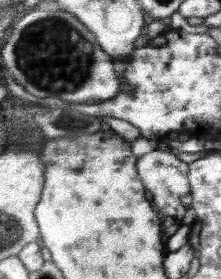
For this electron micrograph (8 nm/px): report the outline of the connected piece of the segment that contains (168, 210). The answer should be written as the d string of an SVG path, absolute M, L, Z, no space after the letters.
M155 149L139 157L137 169L147 191L153 194L153 203L159 215L162 215L163 227L167 229L168 237L171 237L183 225L183 216L187 209L191 208L191 188L187 180L188 163L180 160L173 152Z

